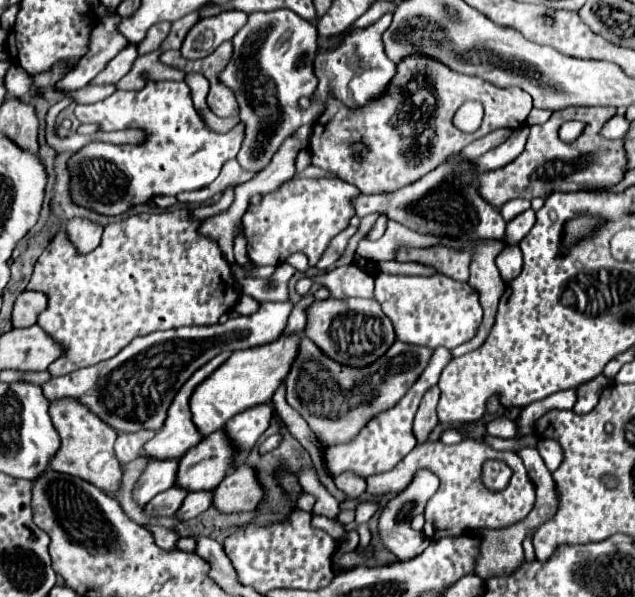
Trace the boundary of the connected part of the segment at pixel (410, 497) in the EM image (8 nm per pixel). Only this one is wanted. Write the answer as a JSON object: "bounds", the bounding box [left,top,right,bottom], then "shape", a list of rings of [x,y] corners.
{"bounds":[379,471,439,559],"shape":[[[419,471],[419,473],[415,475],[413,485],[409,485],[403,493],[399,493],[397,497],[393,497],[393,499],[385,505],[385,509],[381,511],[381,517],[379,517],[379,537],[381,537],[381,543],[383,543],[391,553],[395,553],[399,559],[415,557],[415,555],[419,555],[419,553],[429,545],[429,541],[427,541],[419,531],[413,531],[413,529],[411,529],[411,519],[413,519],[415,515],[423,513],[427,499],[433,497],[437,489],[439,489],[439,479],[433,477],[431,471]]]}

